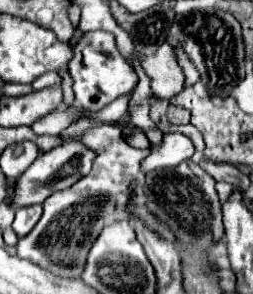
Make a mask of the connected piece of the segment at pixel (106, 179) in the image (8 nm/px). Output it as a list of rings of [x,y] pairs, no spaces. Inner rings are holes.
[[[98,126],[82,132],[74,140],[86,144],[90,150],[96,152],[92,174],[84,176],[80,182],[76,182],[72,188],[54,192],[50,198],[46,198],[44,214],[40,222],[34,226],[34,230],[18,240],[18,256],[26,258],[44,270],[50,270],[58,276],[76,278],[82,274],[86,256],[98,238],[100,230],[110,222],[110,214],[116,212],[118,196],[122,194],[130,180],[138,174],[142,158],[146,158],[146,150],[138,150],[128,146],[122,140],[122,130],[118,126]]]

